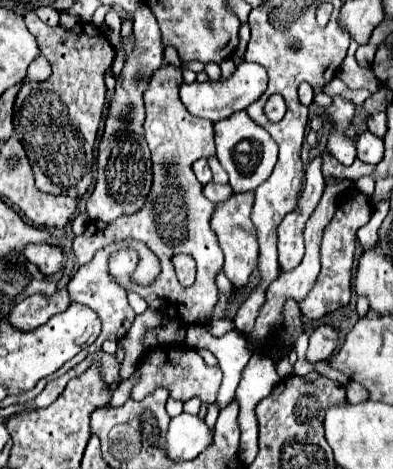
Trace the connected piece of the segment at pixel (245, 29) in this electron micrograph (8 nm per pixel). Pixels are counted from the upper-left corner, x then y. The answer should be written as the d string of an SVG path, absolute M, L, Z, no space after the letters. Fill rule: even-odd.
M248 23L242 24L239 30L239 43L238 47L236 48L234 57L244 56L249 40L250 40L249 24Z

